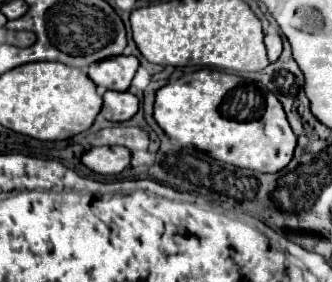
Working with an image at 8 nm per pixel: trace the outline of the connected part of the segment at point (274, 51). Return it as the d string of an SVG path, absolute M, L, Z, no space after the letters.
M268 34L264 38L264 44L266 44L266 50L268 50L268 60L276 62L278 56L282 54L282 38L278 34Z

